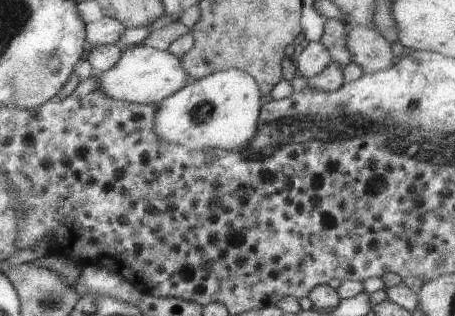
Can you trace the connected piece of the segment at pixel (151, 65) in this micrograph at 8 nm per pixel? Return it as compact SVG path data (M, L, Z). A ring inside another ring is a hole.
M141 43L130 45L108 71L95 73L95 76L100 83L100 91L110 99L138 104L157 104L189 81L180 59L166 50L156 50Z

